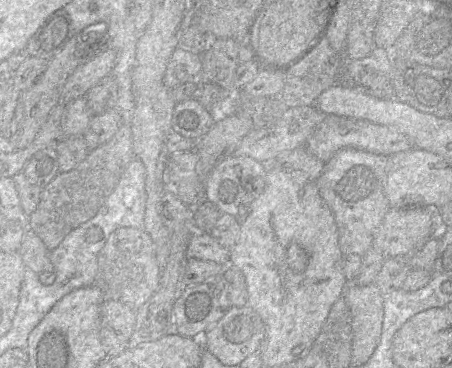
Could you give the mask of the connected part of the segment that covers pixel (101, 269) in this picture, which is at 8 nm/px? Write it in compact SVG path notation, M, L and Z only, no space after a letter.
M121 227L113 231L99 252L97 263L95 285L102 291L104 300L118 300L138 309L158 289L162 269L156 259L155 244L144 228Z

